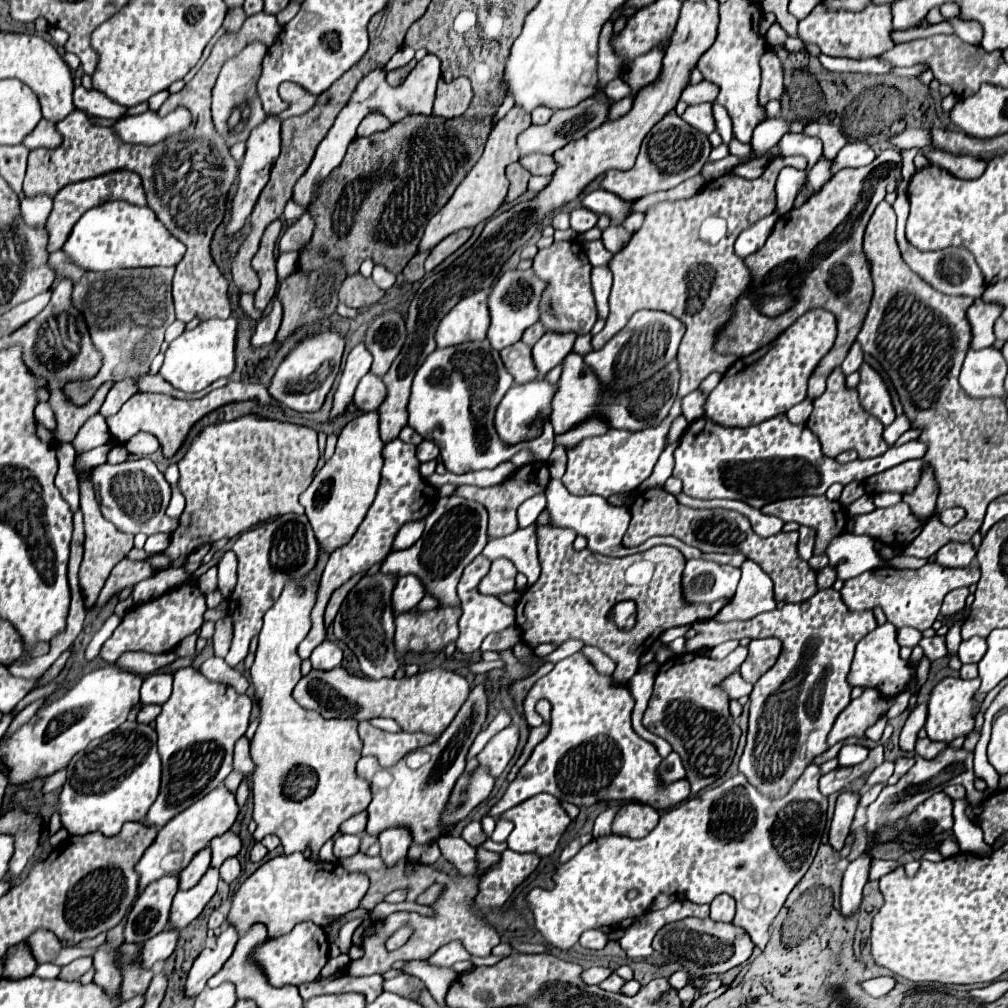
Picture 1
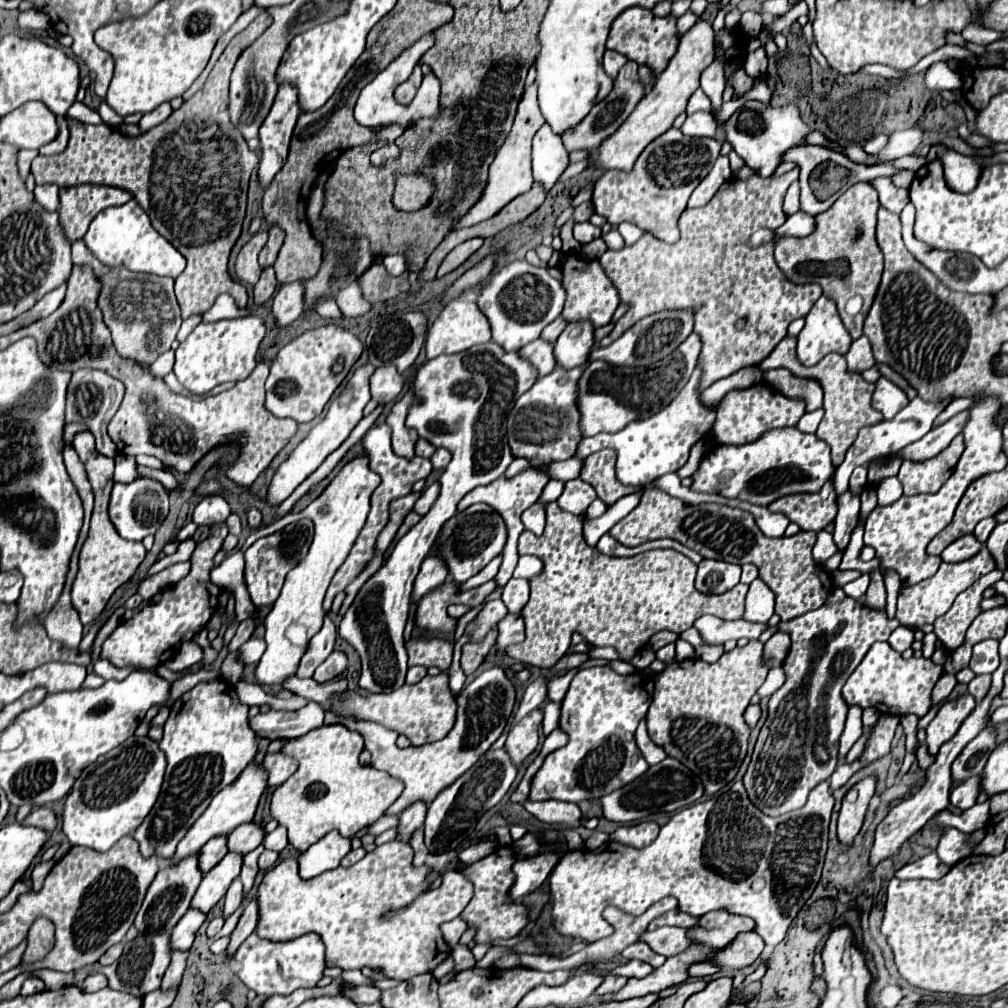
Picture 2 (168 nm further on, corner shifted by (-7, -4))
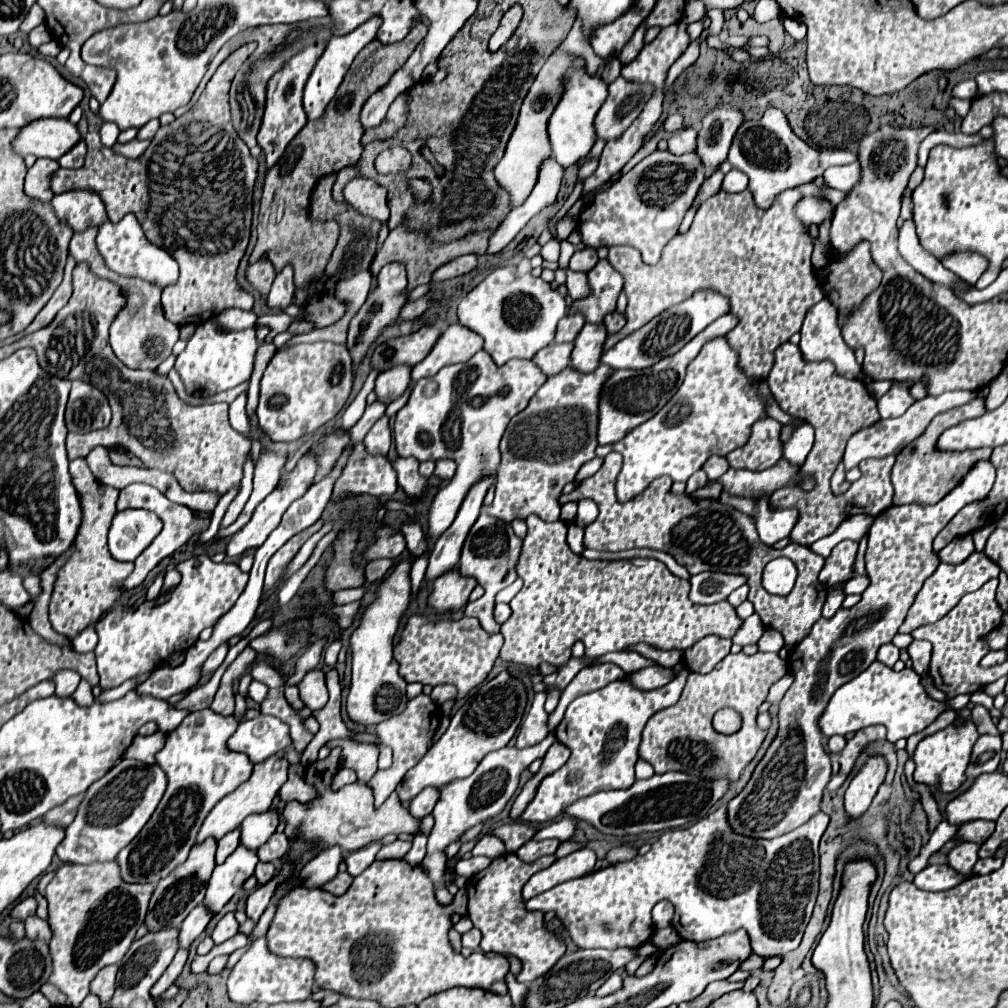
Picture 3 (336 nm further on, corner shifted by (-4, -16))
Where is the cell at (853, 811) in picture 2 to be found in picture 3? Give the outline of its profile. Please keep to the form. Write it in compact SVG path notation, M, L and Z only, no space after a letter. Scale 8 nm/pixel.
M870 758L868 764L854 776L844 794L844 806L848 816L856 818L868 810L880 784L884 782L884 776L886 776L884 758Z

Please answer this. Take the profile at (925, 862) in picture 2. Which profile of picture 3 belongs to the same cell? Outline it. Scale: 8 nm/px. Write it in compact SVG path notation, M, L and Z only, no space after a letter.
M942 864L942 866L926 866L924 870L920 870L914 876L914 884L920 890L950 890L956 884L960 884L962 880L966 880L966 876L958 874L954 868Z

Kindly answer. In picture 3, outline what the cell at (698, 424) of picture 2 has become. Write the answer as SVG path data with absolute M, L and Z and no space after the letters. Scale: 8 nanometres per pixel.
M724 336L704 344L700 354L690 362L684 384L654 418L628 432L620 442L596 448L598 458L610 452L624 456L616 482L618 500L632 500L644 492L654 478L664 474L674 482L686 482L712 454L726 456L730 450L740 448L748 440L752 424L766 416L756 392L758 380L740 372L738 356Z

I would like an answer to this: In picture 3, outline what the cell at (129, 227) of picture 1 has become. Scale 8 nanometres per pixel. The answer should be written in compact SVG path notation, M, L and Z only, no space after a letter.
M128 214L124 216L120 222L112 224L106 222L98 228L96 234L96 248L100 252L100 256L104 258L106 266L114 272L118 272L120 276L128 276L128 278L142 278L142 280L150 280L152 284L166 288L170 284L174 284L178 280L178 264L176 260L164 252L162 248L154 246L152 242L146 240L136 216Z

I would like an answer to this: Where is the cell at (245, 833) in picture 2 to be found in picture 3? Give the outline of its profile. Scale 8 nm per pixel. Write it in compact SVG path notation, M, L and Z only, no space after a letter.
M274 810L248 816L244 824L240 826L240 844L244 844L250 850L258 850L274 832L278 826L278 814Z

